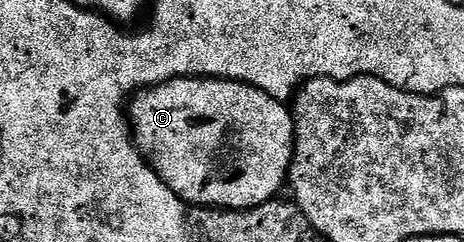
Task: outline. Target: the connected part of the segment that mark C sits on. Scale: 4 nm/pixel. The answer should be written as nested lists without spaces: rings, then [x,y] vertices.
[[[179,76],[176,80],[170,80],[164,84],[158,84],[155,88],[145,88],[142,92],[135,93],[129,104],[129,123],[133,133],[135,147],[143,155],[144,161],[150,164],[153,171],[160,176],[177,194],[177,198],[187,206],[201,208],[233,208],[242,210],[256,208],[262,204],[276,199],[280,195],[279,187],[286,185],[291,170],[291,155],[295,149],[295,121],[291,109],[284,101],[269,98],[261,90],[257,90],[248,84],[242,84],[236,80],[212,80],[206,76]]]

